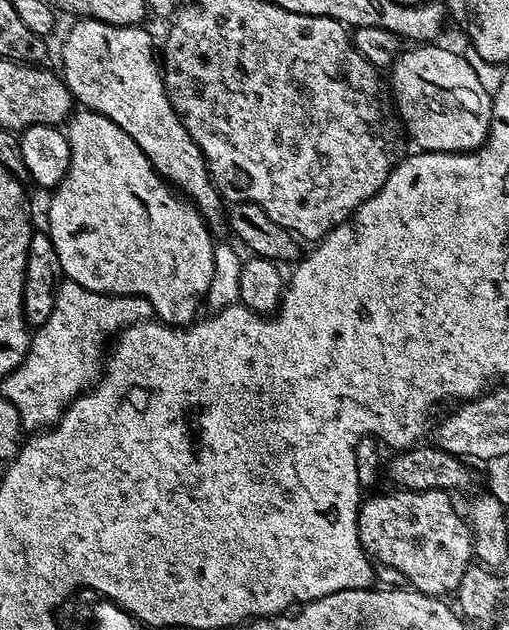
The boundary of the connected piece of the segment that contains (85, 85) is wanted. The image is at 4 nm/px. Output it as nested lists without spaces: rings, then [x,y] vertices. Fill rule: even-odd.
[[[78,18],[73,21],[70,33],[62,44],[62,68],[60,75],[65,80],[70,95],[87,112],[98,112],[108,117],[152,162],[152,166],[162,175],[163,180],[169,182],[181,195],[185,196],[198,213],[207,222],[223,219],[224,201],[210,177],[210,165],[206,162],[206,153],[196,146],[192,134],[184,126],[182,119],[176,114],[172,102],[166,93],[166,82],[160,71],[159,61],[156,59],[156,48],[154,52],[154,40],[146,26],[135,26],[132,24],[109,24],[100,20],[88,20]]]

